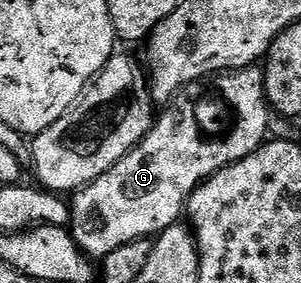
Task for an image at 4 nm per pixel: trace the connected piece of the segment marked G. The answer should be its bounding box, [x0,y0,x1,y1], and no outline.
[68,67,272,259]

